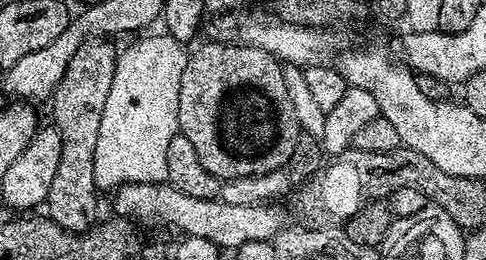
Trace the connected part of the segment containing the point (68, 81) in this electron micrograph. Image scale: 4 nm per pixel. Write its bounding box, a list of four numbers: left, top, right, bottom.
[46,40,118,234]

